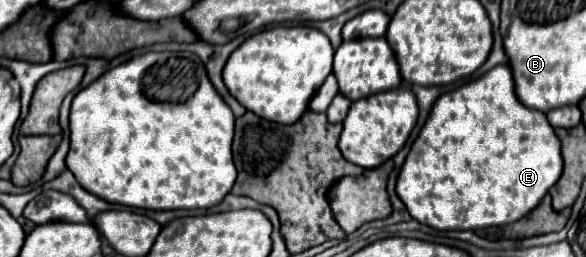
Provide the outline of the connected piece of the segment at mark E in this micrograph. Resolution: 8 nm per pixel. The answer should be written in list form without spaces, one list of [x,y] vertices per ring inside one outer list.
[[[498,65],[452,93],[444,93],[432,107],[420,135],[400,169],[396,193],[412,219],[434,229],[482,229],[508,225],[528,215],[546,191],[560,179],[560,141],[544,113],[524,107],[514,93],[508,65]]]

